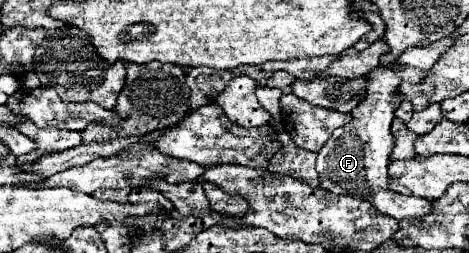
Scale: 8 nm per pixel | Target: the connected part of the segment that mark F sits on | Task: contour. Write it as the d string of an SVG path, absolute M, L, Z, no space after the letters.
M453 36L437 40L433 44L421 46L421 48L409 48L405 50L403 56L399 56L397 64L405 66L403 70L391 70L391 68L375 68L367 76L367 94L365 100L351 112L353 120L337 128L331 138L325 142L325 146L319 150L317 156L317 172L319 172L319 184L335 194L349 194L359 200L371 202L381 214L387 214L395 220L403 218L421 218L431 214L433 204L425 198L417 196L401 196L389 188L389 154L393 150L393 136L391 136L391 122L393 122L393 110L395 110L395 98L397 86L407 80L407 82L421 82L431 66L437 62L437 58L451 48Z

